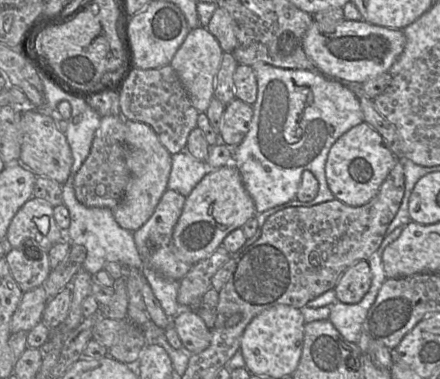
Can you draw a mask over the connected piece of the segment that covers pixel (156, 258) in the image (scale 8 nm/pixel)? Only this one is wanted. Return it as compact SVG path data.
M167 189L150 219L133 233L137 250L143 261L162 276L177 281L180 281L193 266L184 259L173 241L173 231L182 214L185 201L186 197L182 194Z

